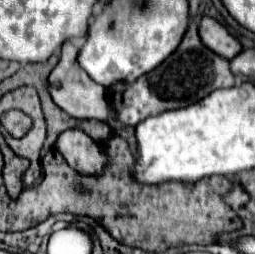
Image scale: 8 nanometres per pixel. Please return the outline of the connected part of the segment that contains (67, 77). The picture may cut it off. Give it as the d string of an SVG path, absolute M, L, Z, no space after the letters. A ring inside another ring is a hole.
M71 41L63 43L61 59L59 59L57 67L49 75L51 97L71 117L109 121L109 105L105 101L105 87L101 87L99 83L93 83L93 79L89 79L89 75L85 75L85 71L77 63L77 53L79 53L79 49Z

